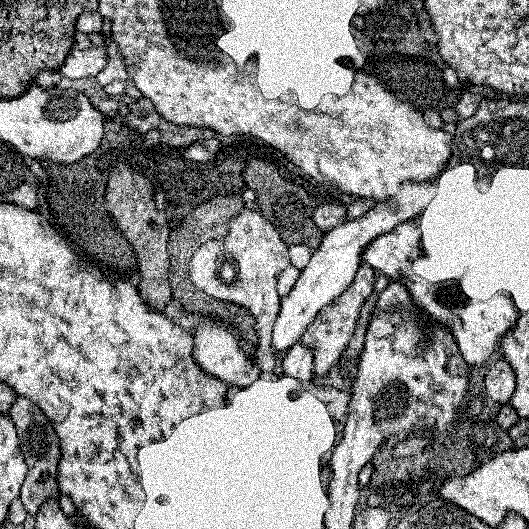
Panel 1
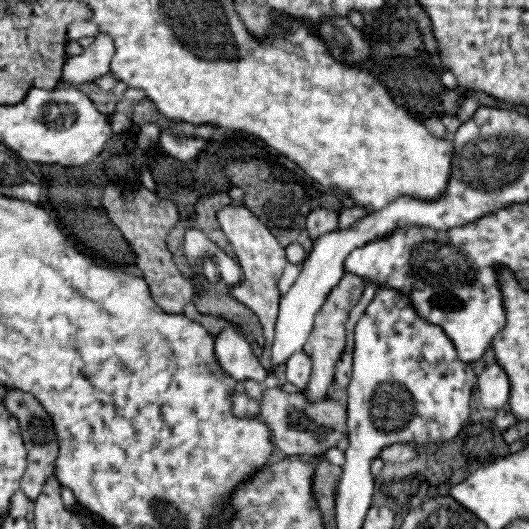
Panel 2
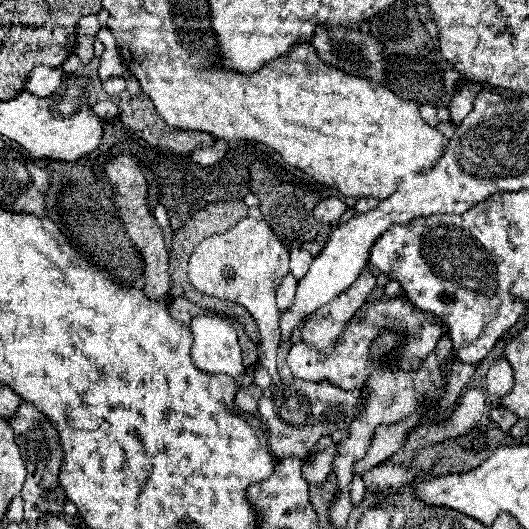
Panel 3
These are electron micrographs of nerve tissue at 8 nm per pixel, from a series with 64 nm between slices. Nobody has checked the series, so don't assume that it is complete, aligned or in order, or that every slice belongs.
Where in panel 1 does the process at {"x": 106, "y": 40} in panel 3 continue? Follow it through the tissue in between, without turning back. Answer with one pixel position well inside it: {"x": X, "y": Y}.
{"x": 115, "y": 71}

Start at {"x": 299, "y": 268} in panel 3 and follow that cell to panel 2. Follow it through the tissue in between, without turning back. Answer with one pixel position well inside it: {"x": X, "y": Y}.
{"x": 294, "y": 254}

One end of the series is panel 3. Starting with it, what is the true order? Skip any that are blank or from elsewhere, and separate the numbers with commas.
3, 1, 2

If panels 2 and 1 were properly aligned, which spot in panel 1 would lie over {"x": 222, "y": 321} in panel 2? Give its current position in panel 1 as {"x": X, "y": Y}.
{"x": 206, "y": 323}

